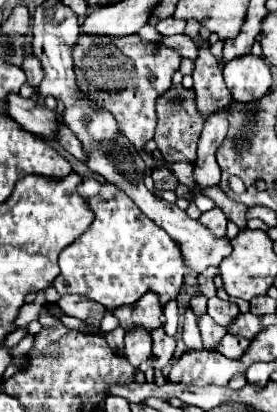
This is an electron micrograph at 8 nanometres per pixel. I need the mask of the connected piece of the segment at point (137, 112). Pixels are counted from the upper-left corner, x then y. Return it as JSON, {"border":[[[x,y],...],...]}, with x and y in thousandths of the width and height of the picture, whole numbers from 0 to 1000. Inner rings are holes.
{"border":[[[292,80],[278,90],[278,104],[264,109],[264,167],[278,187],[278,216],[329,235],[343,250],[336,265],[379,265],[394,269],[430,318],[466,337],[466,347],[509,367],[531,342],[552,337],[560,303],[567,303],[567,274],[560,274],[560,245],[617,216],[617,192],[632,172],[646,167],[653,133],[596,109],[560,109],[538,100],[509,100],[495,85],[458,90],[386,90],[386,85],[321,85]],[[379,221],[437,221],[430,245],[365,245],[350,226]]]}

